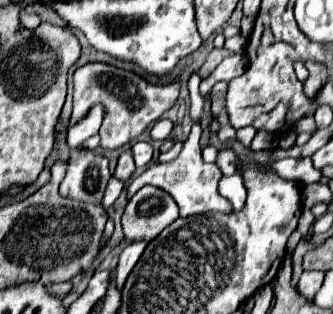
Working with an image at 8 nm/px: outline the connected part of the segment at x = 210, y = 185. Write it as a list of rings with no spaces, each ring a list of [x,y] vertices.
[[[194,123],[191,132],[181,150],[181,154],[167,162],[167,164],[155,164],[151,168],[147,168],[141,176],[133,178],[133,182],[127,186],[127,200],[141,188],[141,186],[147,186],[147,184],[153,184],[161,190],[165,190],[167,194],[173,196],[173,200],[177,202],[179,206],[179,214],[181,218],[187,218],[187,216],[193,216],[193,214],[205,214],[205,212],[211,212],[211,210],[219,210],[219,212],[225,212],[229,214],[233,208],[231,208],[231,202],[225,200],[223,196],[219,196],[217,192],[217,182],[221,178],[221,170],[215,166],[215,164],[205,164],[201,155],[200,138],[202,135],[202,128],[199,124]]]

